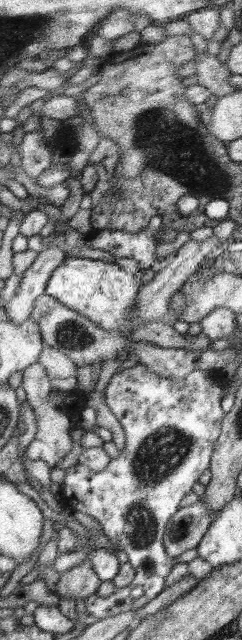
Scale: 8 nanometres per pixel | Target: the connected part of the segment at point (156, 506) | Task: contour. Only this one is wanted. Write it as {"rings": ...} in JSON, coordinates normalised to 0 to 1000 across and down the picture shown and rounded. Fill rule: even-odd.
{"rings":[[[574,570],[492,580],[459,589],[438,605],[438,630],[512,669],[517,698],[426,734],[388,736],[335,725],[269,733],[264,753],[231,767],[264,794],[298,800],[335,800],[409,814],[434,838],[525,866],[529,878],[562,894],[533,916],[504,920],[475,919],[471,925],[434,936],[401,927],[351,934],[355,959],[430,967],[566,953],[674,922],[727,873],[707,870],[686,858],[674,842],[682,819],[702,819],[744,797],[740,784],[789,769],[789,763],[822,753],[847,734],[864,733],[864,719],[876,717],[872,709],[884,709],[880,694],[897,694],[905,680],[917,678],[913,656],[930,656],[930,647],[913,641],[921,620],[921,603],[888,580],[806,577],[769,589],[727,592],[657,588],[624,577]],[[566,916],[595,917],[595,928],[566,936],[545,936],[533,928]]]}

